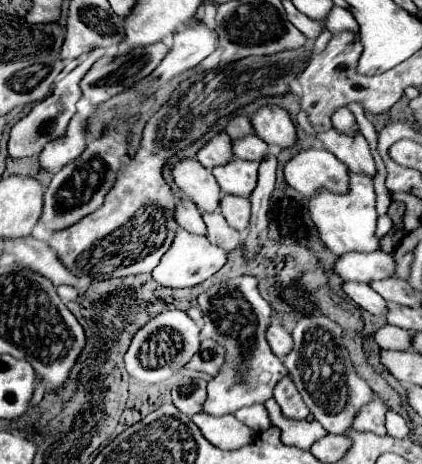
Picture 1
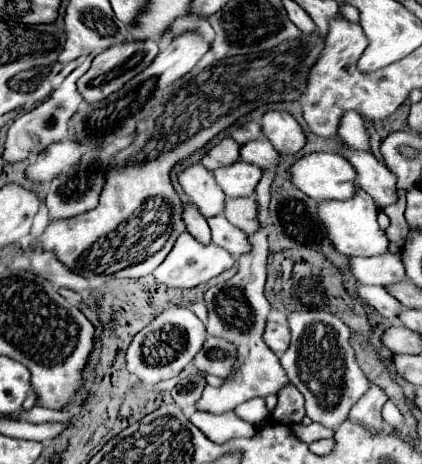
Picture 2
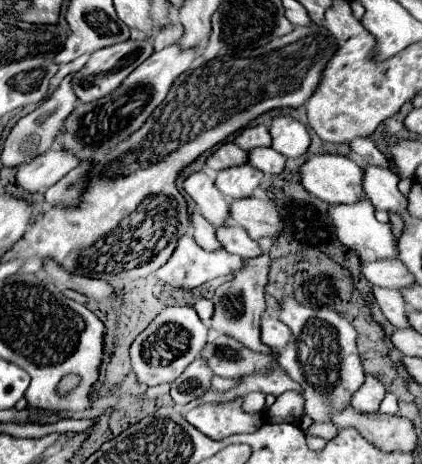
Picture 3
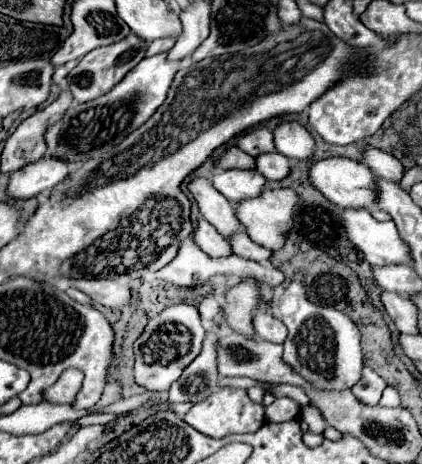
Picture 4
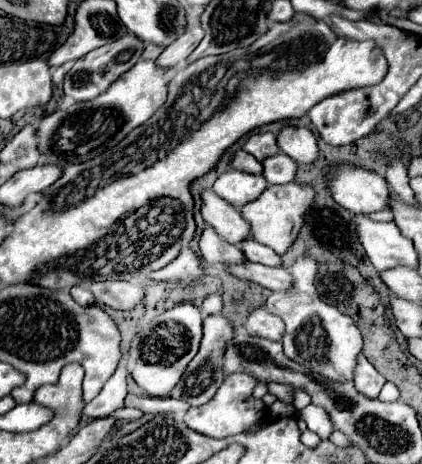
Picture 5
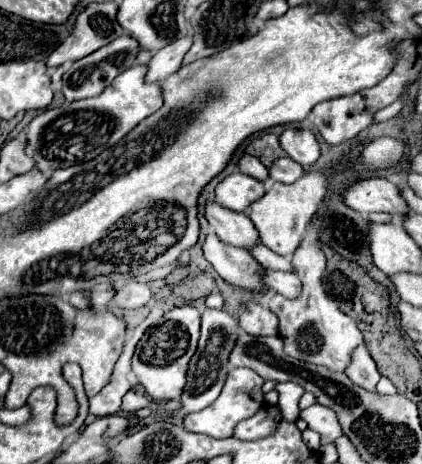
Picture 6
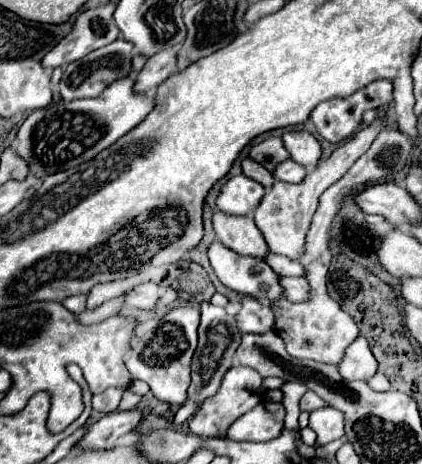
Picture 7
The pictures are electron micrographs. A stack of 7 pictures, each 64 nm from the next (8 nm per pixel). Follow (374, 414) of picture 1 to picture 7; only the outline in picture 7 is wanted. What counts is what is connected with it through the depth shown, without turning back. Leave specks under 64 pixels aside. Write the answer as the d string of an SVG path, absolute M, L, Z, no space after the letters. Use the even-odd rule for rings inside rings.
M358 336L356 344L348 346L348 352L344 356L344 364L340 364L338 370L346 380L366 382L376 374L376 368L378 368L378 364L368 348L368 342L362 336Z

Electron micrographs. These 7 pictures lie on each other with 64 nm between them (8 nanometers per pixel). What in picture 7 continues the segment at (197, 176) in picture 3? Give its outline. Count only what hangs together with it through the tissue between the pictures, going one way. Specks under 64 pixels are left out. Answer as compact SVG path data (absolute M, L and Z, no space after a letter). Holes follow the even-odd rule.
M216 210L212 216L212 226L214 226L216 238L224 246L244 256L264 258L264 252L268 250L268 246L264 244L264 236L260 234L260 230L256 228L250 216L232 216Z

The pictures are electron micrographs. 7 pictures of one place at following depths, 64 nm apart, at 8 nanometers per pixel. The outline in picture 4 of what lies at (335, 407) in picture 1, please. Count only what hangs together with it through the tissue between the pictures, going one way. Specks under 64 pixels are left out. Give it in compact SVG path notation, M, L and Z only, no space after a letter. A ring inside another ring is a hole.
M296 274L292 284L272 300L272 314L288 326L282 360L314 388L328 392L350 390L362 376L360 332L356 324L333 306L308 302L302 286L304 274Z

